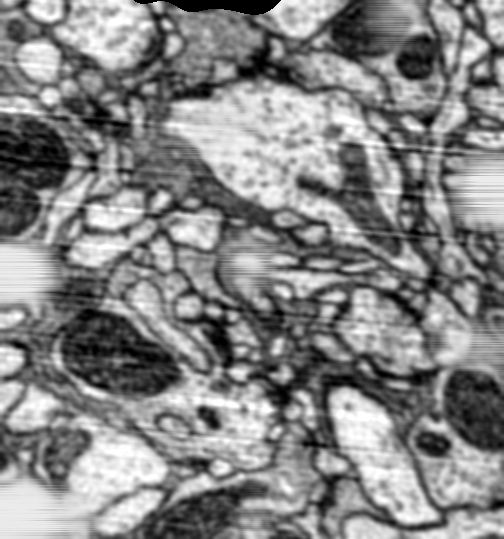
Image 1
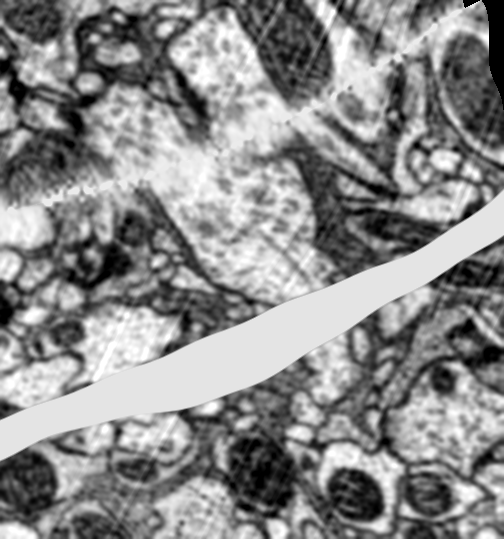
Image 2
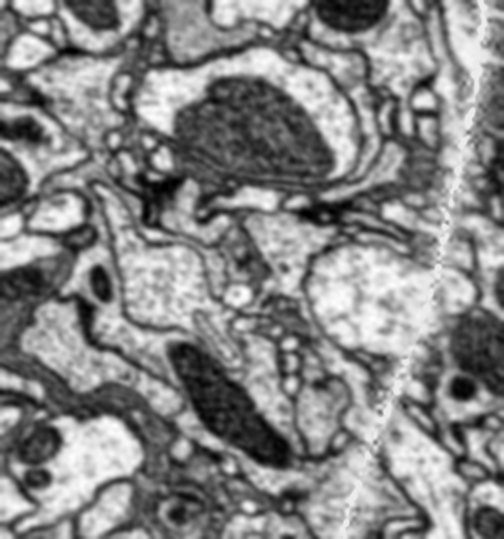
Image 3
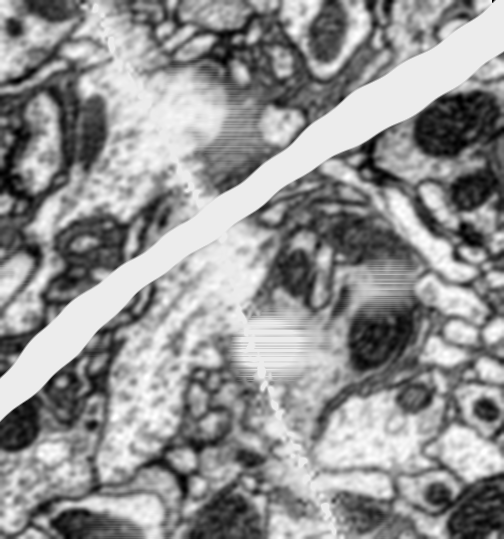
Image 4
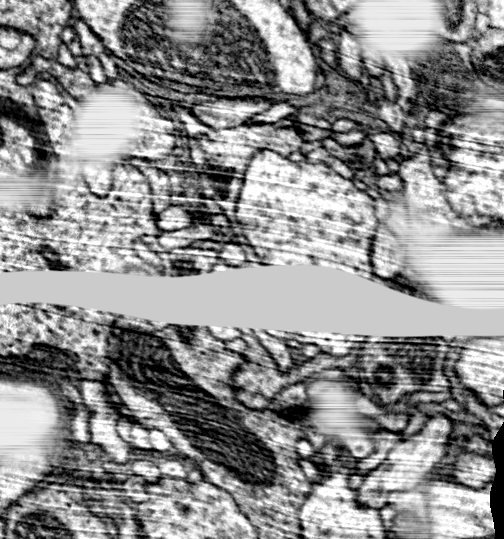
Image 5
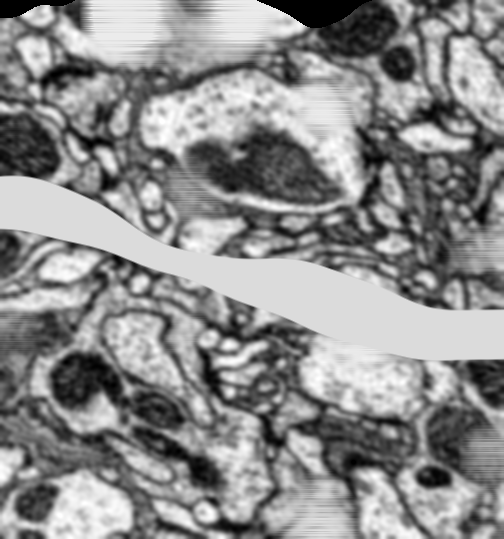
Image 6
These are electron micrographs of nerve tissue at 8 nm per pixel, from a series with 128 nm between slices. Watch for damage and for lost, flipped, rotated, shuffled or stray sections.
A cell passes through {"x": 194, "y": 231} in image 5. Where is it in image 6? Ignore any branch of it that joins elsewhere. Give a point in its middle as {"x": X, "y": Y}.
{"x": 229, "y": 392}

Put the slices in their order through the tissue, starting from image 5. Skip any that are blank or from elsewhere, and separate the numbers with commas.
5, 3, 6, 1, 4, 2

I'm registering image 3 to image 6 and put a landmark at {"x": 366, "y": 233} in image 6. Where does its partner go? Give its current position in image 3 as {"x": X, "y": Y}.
{"x": 375, "y": 213}

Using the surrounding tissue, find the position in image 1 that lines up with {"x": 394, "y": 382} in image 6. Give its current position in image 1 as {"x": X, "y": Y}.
{"x": 408, "y": 337}

